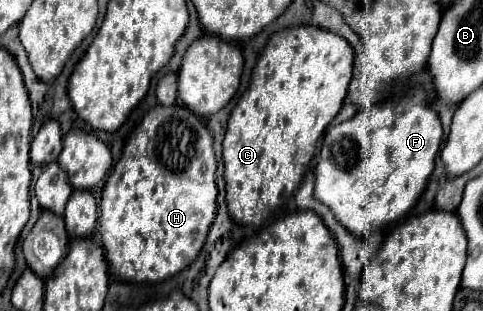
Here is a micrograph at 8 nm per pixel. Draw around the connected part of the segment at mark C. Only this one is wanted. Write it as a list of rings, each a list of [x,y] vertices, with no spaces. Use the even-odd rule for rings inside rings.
[[[311,24],[289,26],[275,32],[265,44],[253,74],[251,84],[233,108],[227,132],[223,140],[223,162],[225,162],[225,186],[227,186],[227,208],[235,222],[259,226],[265,222],[271,210],[279,208],[283,194],[291,194],[303,180],[305,168],[311,162],[315,146],[337,116],[347,94],[347,86],[353,70],[353,50],[339,34],[317,28]]]

